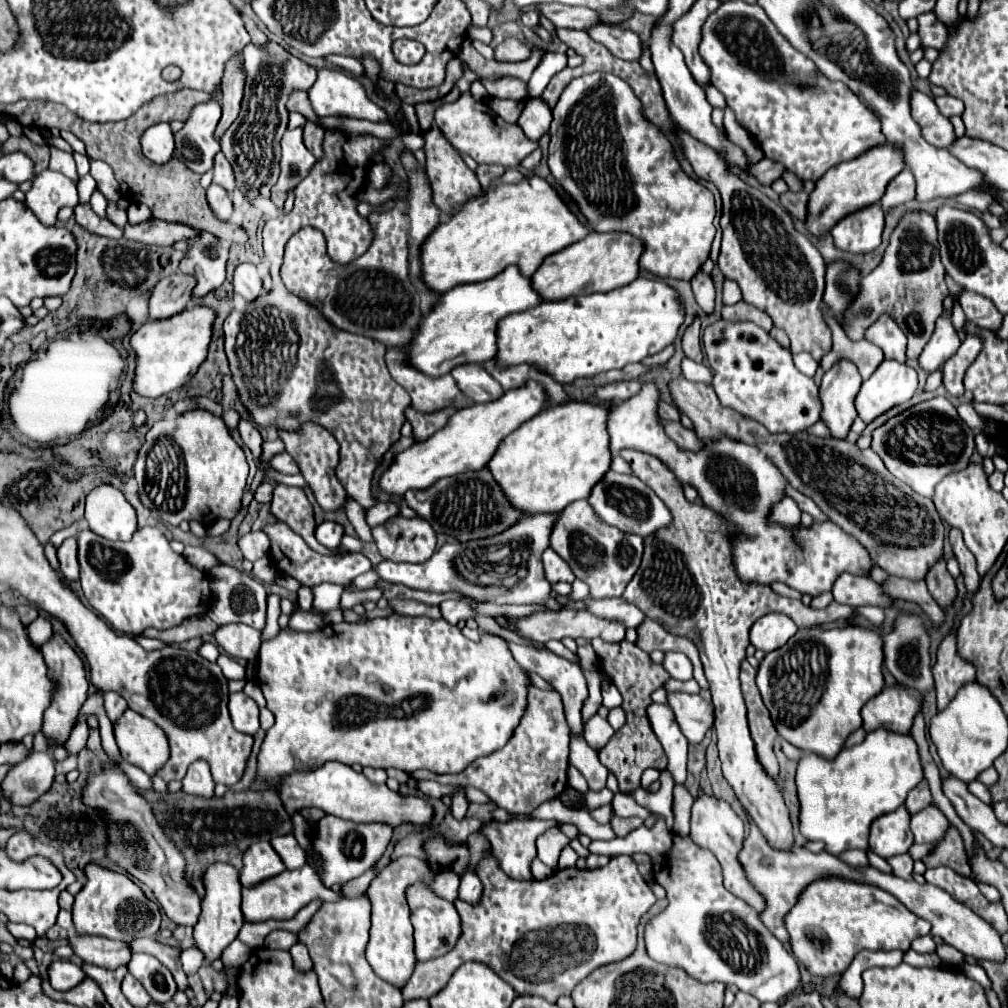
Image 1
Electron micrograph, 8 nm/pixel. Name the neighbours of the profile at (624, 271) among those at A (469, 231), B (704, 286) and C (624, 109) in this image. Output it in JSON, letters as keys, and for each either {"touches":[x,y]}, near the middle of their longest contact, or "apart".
{"A":{"touches":[560,250]},"B":"apart","C":{"touches":[629,234]}}

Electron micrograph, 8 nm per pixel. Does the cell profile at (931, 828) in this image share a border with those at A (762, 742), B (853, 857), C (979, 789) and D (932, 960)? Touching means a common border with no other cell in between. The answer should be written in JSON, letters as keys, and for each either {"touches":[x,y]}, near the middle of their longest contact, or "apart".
{"A":"apart","B":"apart","C":"apart","D":"apart"}

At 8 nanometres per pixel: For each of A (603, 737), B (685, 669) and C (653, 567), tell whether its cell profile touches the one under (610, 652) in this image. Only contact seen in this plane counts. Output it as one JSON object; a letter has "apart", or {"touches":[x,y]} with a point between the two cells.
{"A":{"touches":[607,741]},"B":{"touches":[665,670]},"C":"apart"}

